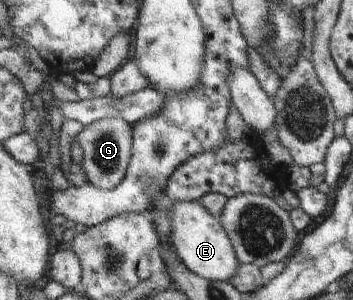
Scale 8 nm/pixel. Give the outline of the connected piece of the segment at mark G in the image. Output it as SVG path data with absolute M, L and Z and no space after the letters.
M121 118L101 119L84 127L75 136L75 140L84 150L82 169L96 187L110 191L117 188L125 180L131 157L134 153L133 125Z

